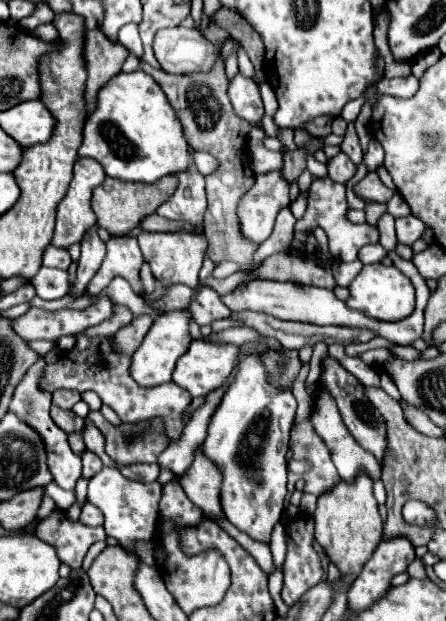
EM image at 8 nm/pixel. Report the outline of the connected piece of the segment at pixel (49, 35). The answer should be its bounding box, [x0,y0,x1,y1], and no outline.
[30,24,58,42]

